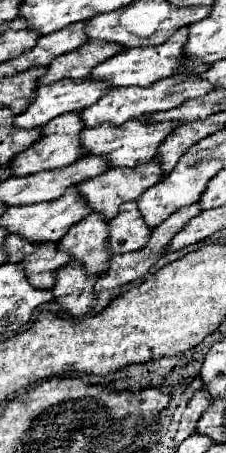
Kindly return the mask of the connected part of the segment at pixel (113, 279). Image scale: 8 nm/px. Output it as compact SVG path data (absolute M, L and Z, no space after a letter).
M198 204L182 208L180 212L172 214L168 220L164 220L158 228L154 228L146 248L142 248L140 252L130 252L130 254L114 254L110 260L108 272L98 278L94 292L118 288L118 286L124 286L124 284L144 278L148 274L148 270L164 254L168 240L172 240L172 236L176 232L180 232L180 228L184 224L188 224L188 220L192 220L192 216L198 216L200 212L202 212L202 208Z

